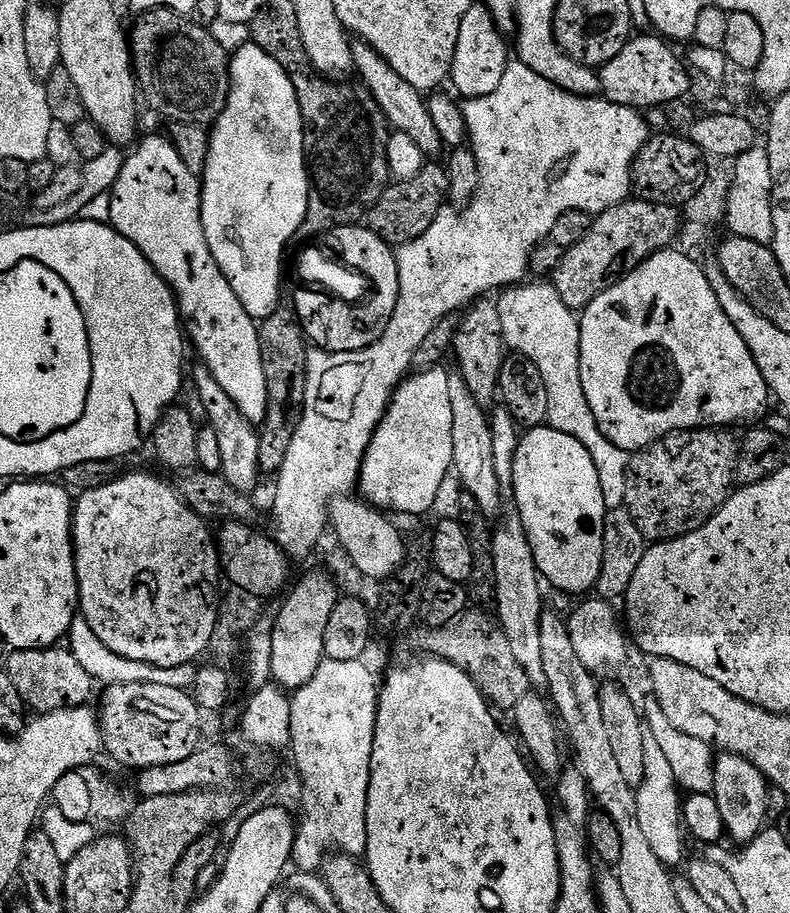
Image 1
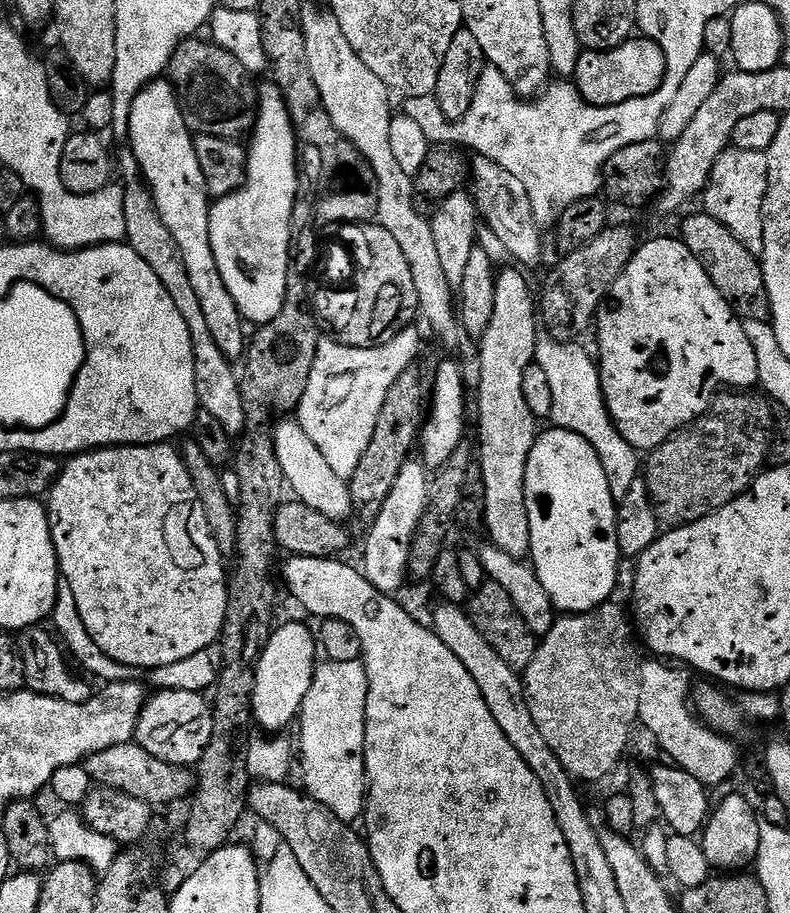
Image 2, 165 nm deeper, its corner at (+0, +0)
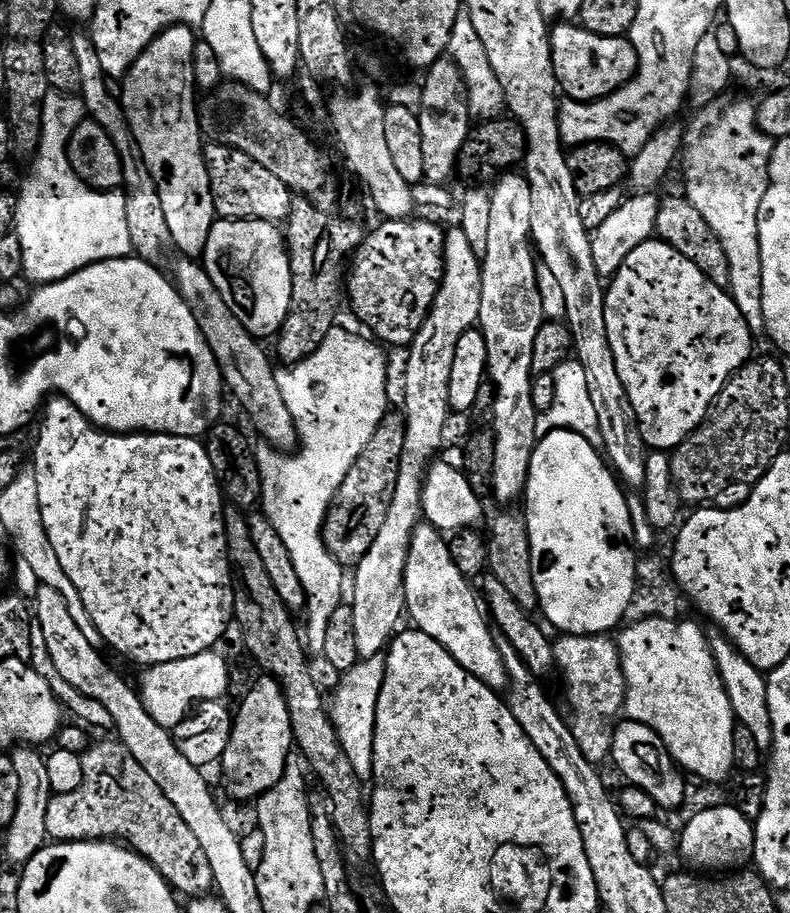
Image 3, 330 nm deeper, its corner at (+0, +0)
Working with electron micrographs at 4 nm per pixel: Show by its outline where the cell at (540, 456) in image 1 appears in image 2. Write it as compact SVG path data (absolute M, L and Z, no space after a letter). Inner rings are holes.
M555 426L549 429L549 432L541 431L537 435L534 446L530 450L530 458L526 462L526 514L530 518L530 563L538 574L538 582L542 582L546 594L550 594L550 602L556 607L557 613L592 612L596 607L602 607L613 599L612 591L615 590L616 579L620 576L622 557L618 546L618 522L616 521L618 501L610 494L610 482L606 482L606 470L602 470L602 462L598 454L594 454L594 446L590 446L586 438L570 430L562 430Z

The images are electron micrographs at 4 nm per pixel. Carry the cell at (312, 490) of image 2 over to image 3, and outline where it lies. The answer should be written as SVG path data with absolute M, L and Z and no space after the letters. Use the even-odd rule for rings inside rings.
M192 258L177 259L176 269L170 272L181 298L190 306L194 314L194 322L198 322L198 330L202 330L202 338L206 338L206 346L214 354L224 379L225 389L244 407L246 415L252 419L252 424L276 448L295 449L298 444L294 418L290 418L290 410L286 410L286 402L282 402L282 392L278 390L276 372L272 368L273 357L264 353L259 339L251 336L234 318L234 310L226 306L226 298L218 294L218 286L210 282L210 274L203 263Z

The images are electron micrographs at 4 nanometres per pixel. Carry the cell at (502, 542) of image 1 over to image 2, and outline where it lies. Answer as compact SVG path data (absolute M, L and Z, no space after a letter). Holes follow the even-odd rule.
M515 267L499 273L494 286L494 315L490 318L490 326L480 344L480 440L478 439L478 463L482 470L482 478L486 482L486 514L483 527L488 528L487 539L498 546L498 550L506 550L518 560L524 560L530 553L530 518L526 514L526 462L530 458L530 450L538 435L538 421L530 414L530 406L526 406L526 398L522 394L522 377L536 359L536 324L538 328L538 300L528 286L523 274Z

